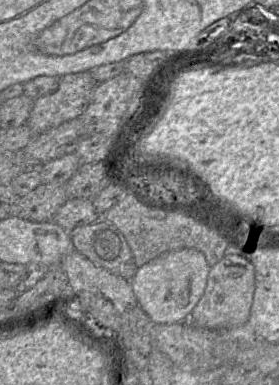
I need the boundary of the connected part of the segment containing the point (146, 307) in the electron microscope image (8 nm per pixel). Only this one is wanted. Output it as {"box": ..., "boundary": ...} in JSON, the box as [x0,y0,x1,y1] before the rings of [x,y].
{"box":[130,249,210,322],"boundary":[[[197,249],[172,250],[139,267],[130,283],[139,306],[152,322],[188,322],[192,310],[204,293],[210,268],[204,254]]]}

